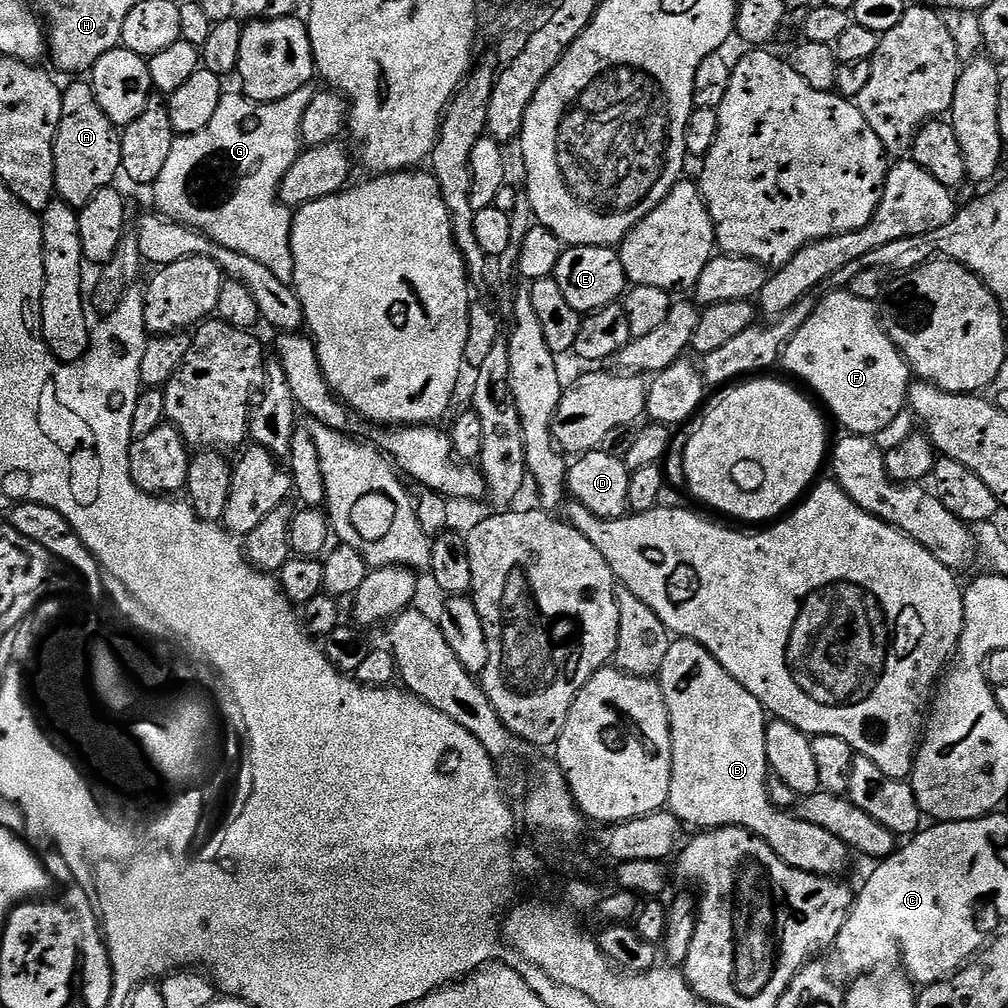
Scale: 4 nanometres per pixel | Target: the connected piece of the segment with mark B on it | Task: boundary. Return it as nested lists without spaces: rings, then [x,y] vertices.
[[[683,638],[673,639],[669,643],[666,650],[666,659],[663,660],[658,673],[658,683],[666,702],[668,721],[670,722],[670,738],[672,739],[672,773],[670,774],[670,794],[668,795],[667,807],[672,815],[677,816],[681,825],[688,826],[688,824],[693,824],[696,830],[744,828],[748,832],[754,833],[759,840],[765,840],[791,868],[797,868],[803,872],[812,872],[816,876],[839,877],[841,875],[839,872],[848,864],[849,853],[844,850],[840,850],[842,852],[820,852],[820,838],[825,835],[822,827],[802,821],[791,811],[776,808],[771,804],[770,796],[767,794],[767,780],[770,777],[768,759],[766,758],[766,730],[768,729],[768,724],[766,723],[764,707],[760,705],[758,698],[754,698],[754,694],[750,694],[750,690],[742,687],[703,646],[693,640],[685,640]]]

